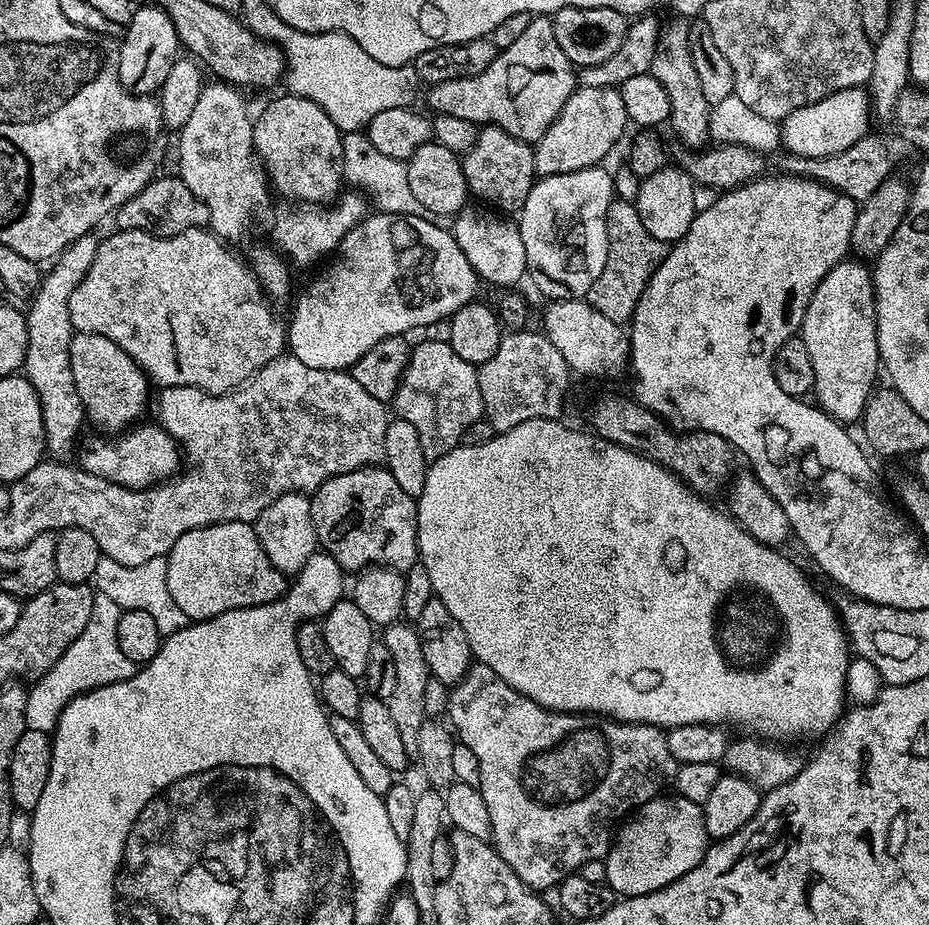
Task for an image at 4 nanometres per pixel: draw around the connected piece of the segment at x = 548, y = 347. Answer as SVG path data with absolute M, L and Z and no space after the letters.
M512 330L501 335L498 351L490 362L479 365L478 386L482 390L484 416L496 434L510 430L522 422L554 420L564 408L570 369L566 358L558 354L554 342L543 331Z

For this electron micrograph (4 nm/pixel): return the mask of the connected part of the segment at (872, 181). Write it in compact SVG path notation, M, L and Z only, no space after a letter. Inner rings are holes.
M869 134L862 137L854 146L842 150L838 154L830 154L822 158L810 158L809 156L785 155L785 173L794 176L807 176L810 180L817 180L820 184L830 186L850 199L863 202L886 182L889 176L897 171L896 167L908 156L908 144L900 136L875 136Z

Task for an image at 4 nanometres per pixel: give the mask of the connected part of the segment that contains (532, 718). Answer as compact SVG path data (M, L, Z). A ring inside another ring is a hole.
M479 662L473 663L468 673L449 692L452 693L448 696L448 716L452 719L451 727L454 729L455 739L459 743L470 746L470 750L474 750L474 754L478 757L479 790L482 798L486 798L486 810L490 810L490 826L492 827L490 843L496 849L496 853L504 859L506 866L510 866L510 870L514 870L514 874L522 878L527 888L555 889L566 877L579 873L580 867L586 862L604 860L608 855L608 849L612 847L614 825L617 821L627 817L640 805L661 795L667 789L664 787L667 784L669 787L676 779L678 765L674 754L670 754L670 746L666 746L666 732L663 728L655 728L652 724L623 724L621 720L609 720L607 716L595 714L552 712L548 708L538 706L538 702L518 694L518 690L502 682L502 678L498 678L498 674L490 670L490 666Z

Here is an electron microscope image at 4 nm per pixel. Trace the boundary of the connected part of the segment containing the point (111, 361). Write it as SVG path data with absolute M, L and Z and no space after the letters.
M77 331L73 335L72 341L70 342L70 374L74 374L74 386L78 386L78 398L82 398L84 403L84 415L86 417L87 423L89 425L93 424L93 429L99 430L104 434L120 434L125 430L131 429L133 425L141 419L140 415L144 411L149 411L150 400L148 404L148 384L150 385L150 376L149 373L144 372L138 365L134 362L134 358L130 358L130 354L126 354L126 350L122 350L122 346L118 346L114 341L111 341L110 338L103 337L102 334L98 333L86 333Z

